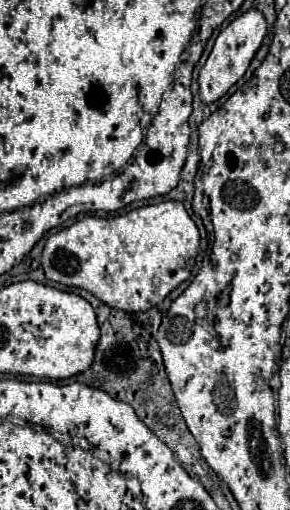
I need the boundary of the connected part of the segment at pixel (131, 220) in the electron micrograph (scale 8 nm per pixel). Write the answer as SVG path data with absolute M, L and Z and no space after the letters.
M167 200L113 218L85 216L77 220L45 242L41 266L53 282L85 288L125 312L145 312L191 276L197 252L197 224L181 202Z

